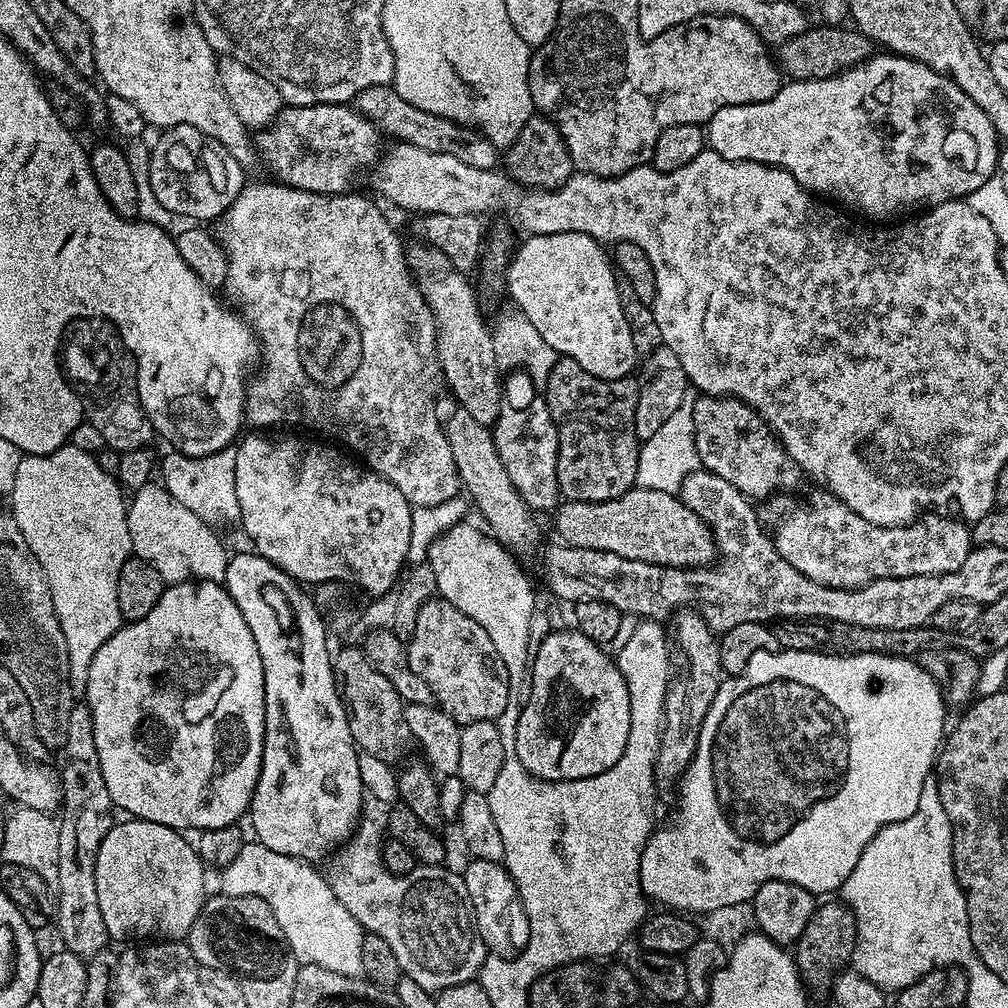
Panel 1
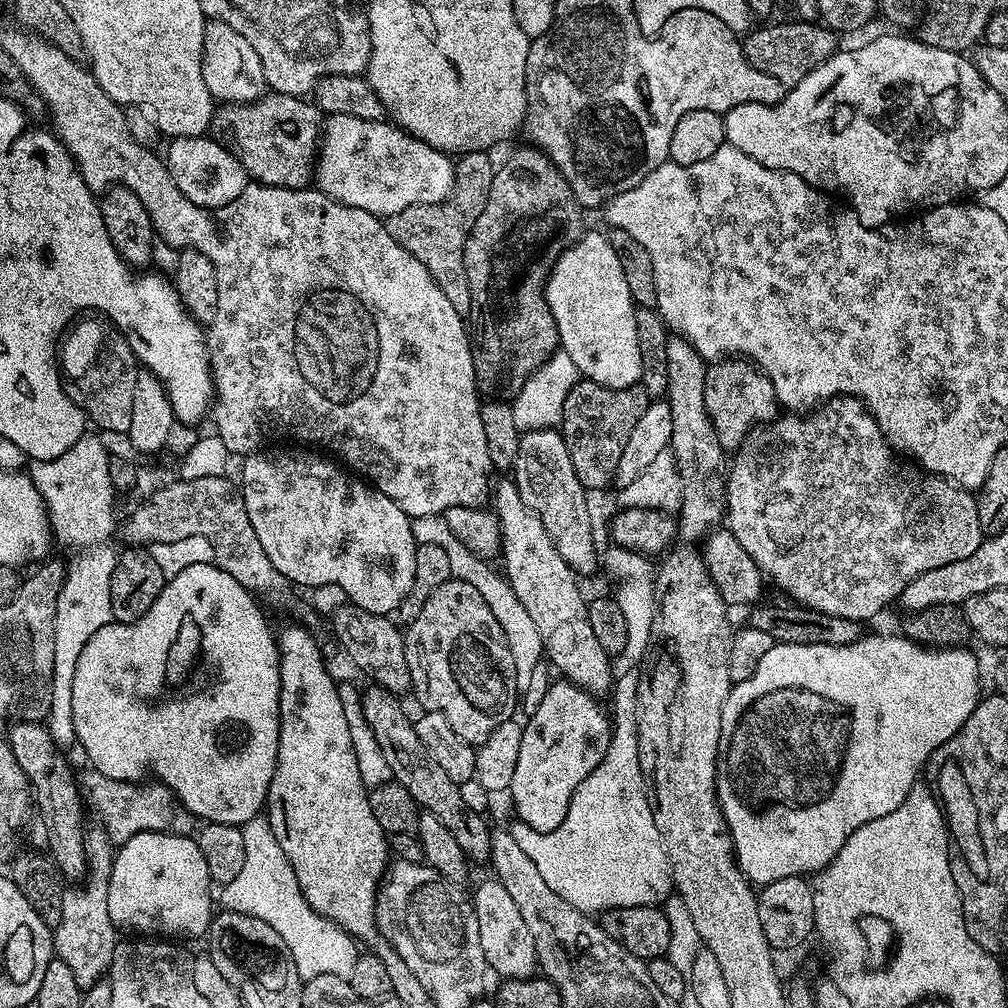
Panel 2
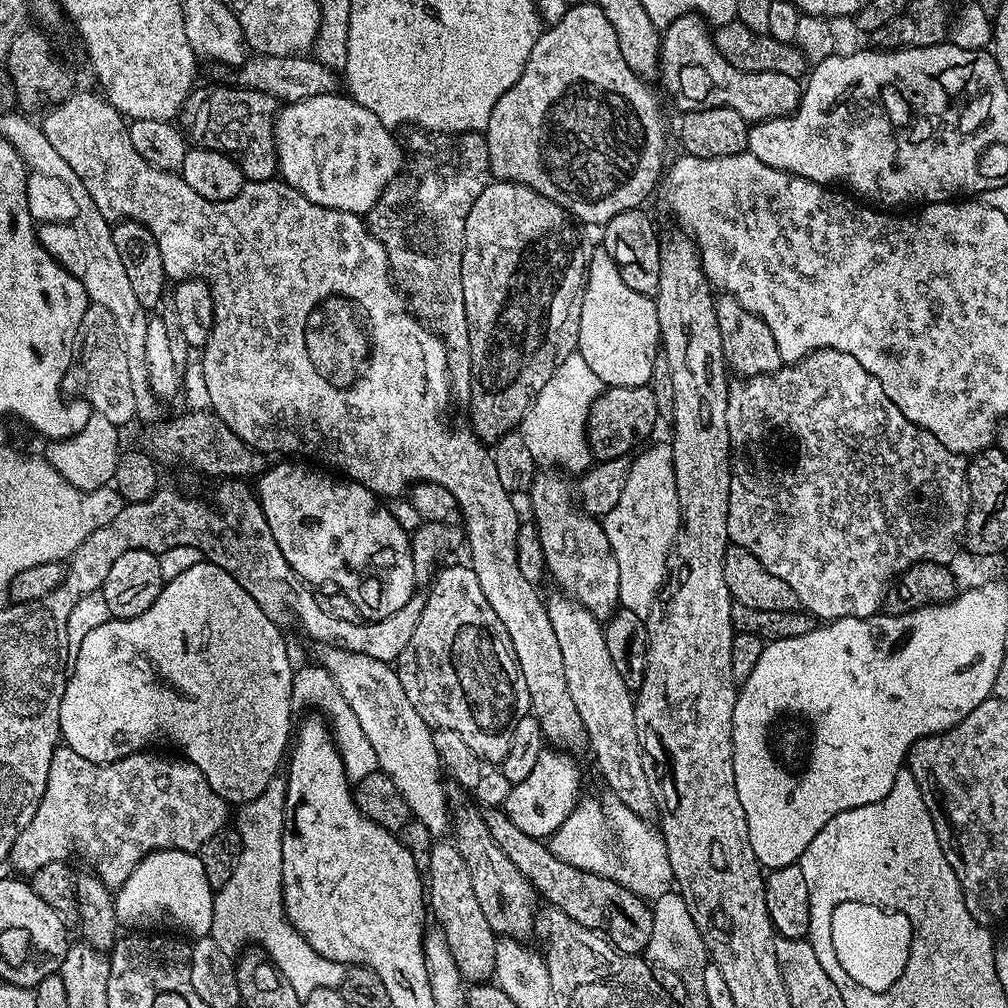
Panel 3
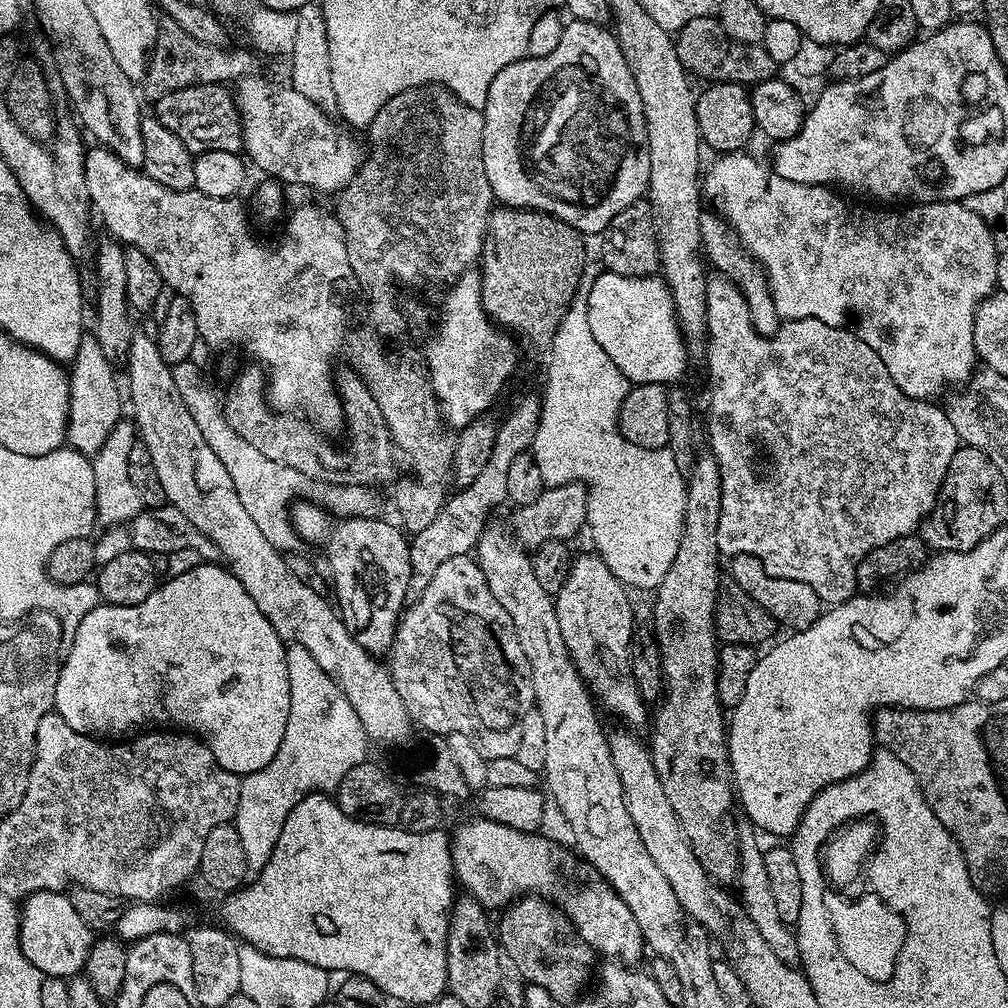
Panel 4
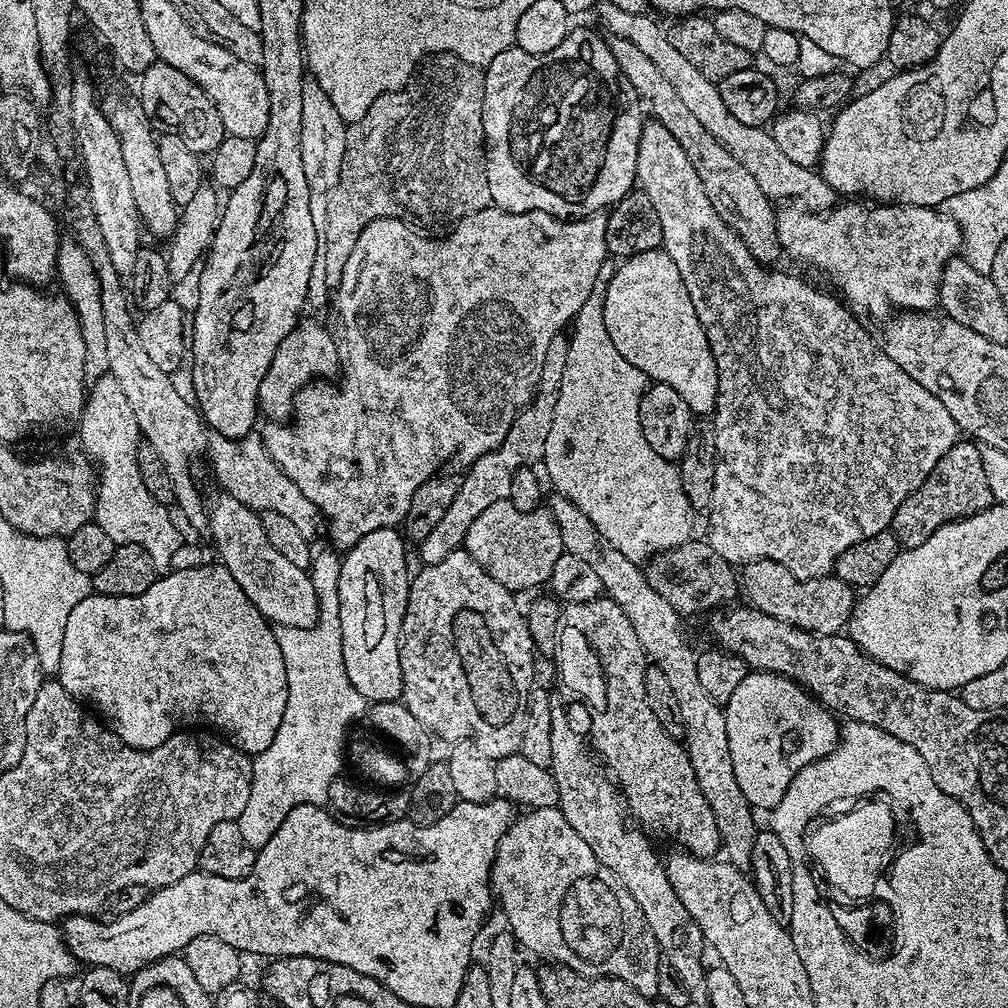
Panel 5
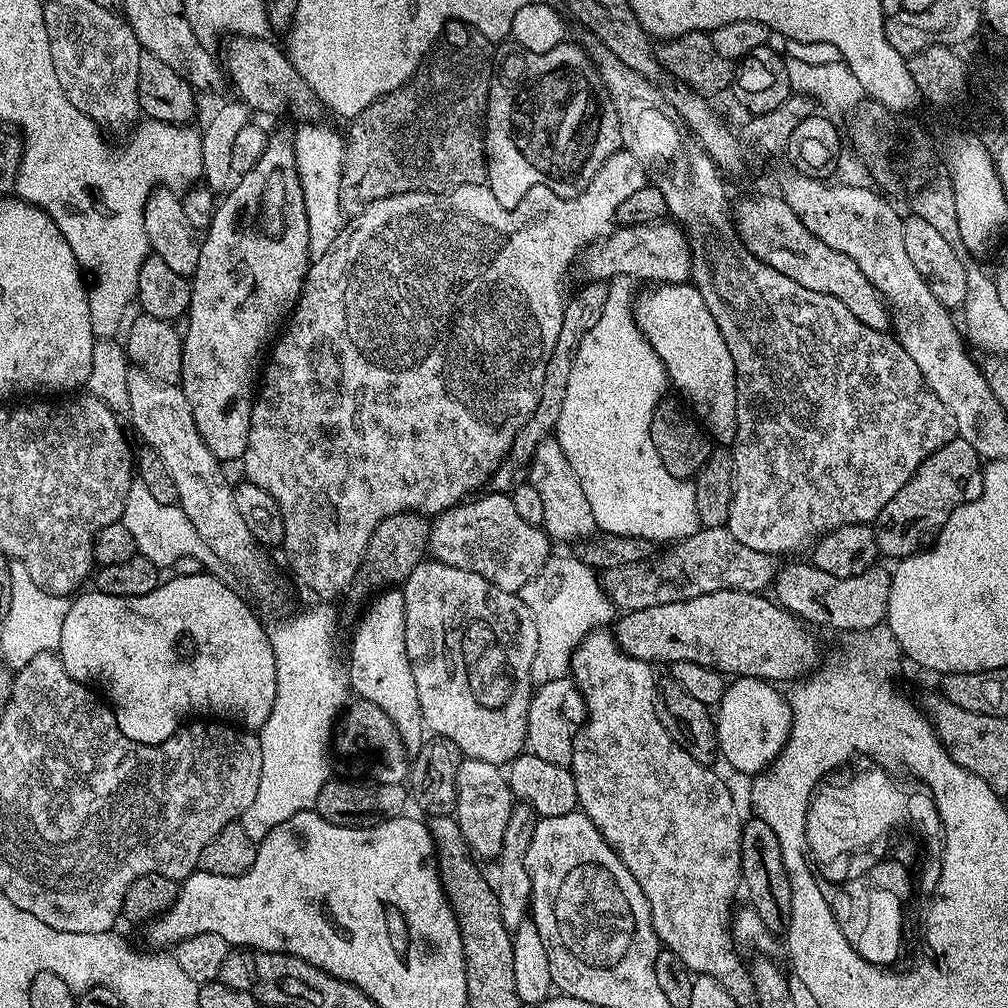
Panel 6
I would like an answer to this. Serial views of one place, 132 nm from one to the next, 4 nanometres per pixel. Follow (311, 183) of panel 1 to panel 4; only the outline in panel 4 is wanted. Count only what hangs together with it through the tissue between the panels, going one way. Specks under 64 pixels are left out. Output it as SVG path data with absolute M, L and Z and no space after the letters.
M191 84L182 90L174 90L155 101L154 115L160 119L162 126L166 126L166 130L178 134L178 138L182 138L182 146L186 146L193 154L210 150L240 152L244 147L244 127L240 121L240 111L236 109L236 97L223 84Z

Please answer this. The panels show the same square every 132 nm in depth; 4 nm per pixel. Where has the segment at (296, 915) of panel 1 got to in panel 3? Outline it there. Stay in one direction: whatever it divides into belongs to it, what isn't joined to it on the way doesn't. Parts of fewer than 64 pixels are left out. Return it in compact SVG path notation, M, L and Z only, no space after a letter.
M278 774L260 794L239 805L240 813L237 816L235 813L234 827L240 836L240 860L234 866L234 874L230 874L230 882L215 889L210 935L229 950L235 950L239 944L248 944L251 940L261 944L263 955L276 965L276 969L303 998L314 990L339 989L344 982L345 965L314 950L284 914L282 834L287 789L287 779Z

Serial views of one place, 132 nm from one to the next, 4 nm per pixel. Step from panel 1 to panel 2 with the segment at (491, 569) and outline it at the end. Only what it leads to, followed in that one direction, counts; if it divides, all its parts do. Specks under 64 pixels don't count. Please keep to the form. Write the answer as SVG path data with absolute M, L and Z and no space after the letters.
M443 513L413 517L411 521L411 532L414 534L417 545L442 547L449 559L451 577L470 582L482 594L486 604L490 606L490 610L493 611L506 634L510 654L514 658L517 693L524 696L524 693L531 688L540 658L542 660L544 656L544 642L538 626L534 623L534 618L526 612L507 579L499 571L494 572L487 561L476 557L460 540L456 539L450 531Z

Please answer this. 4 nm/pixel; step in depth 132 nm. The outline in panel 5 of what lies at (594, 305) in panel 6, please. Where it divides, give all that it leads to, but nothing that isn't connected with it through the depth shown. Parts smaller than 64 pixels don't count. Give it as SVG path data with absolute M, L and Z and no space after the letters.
M564 334L556 336L554 342L550 342L550 350L546 350L546 362L542 362L542 378L538 378L536 397L516 415L514 426L510 426L510 434L506 434L506 438L502 438L502 446L490 450L490 454L482 454L482 458L467 465L465 472L468 473L460 480L458 494L454 494L454 502L450 502L450 506L446 510L445 516L439 520L438 526L434 526L434 530L430 530L430 534L426 534L426 538L419 541L420 562L423 565L442 562L442 558L446 558L446 554L461 547L466 538L466 530L470 530L470 522L474 522L474 518L478 518L478 514L482 514L482 510L494 506L494 502L507 500L510 494L510 482L514 482L514 474L518 474L518 470L532 468L543 461L546 454L546 437L550 434L550 425L554 422L554 409L558 407L558 394L562 390L562 374L566 374L568 342L569 337Z

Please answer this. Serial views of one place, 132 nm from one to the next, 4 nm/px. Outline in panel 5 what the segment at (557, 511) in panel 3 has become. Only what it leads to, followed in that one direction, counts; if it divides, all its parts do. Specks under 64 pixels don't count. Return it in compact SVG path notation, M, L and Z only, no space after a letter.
M607 598L581 604L565 603L556 618L555 656L556 676L561 686L573 692L588 707L588 716L592 719L591 747L603 767L614 777L631 819L653 837L669 836L677 840L680 843L677 845L685 852L705 858L715 857L722 843L714 810L700 789L683 743L662 730L662 722L654 718L654 710L650 710L650 702L646 702L646 657L642 642L638 642L638 634L634 634L634 626L630 626L630 618L622 614L622 606Z

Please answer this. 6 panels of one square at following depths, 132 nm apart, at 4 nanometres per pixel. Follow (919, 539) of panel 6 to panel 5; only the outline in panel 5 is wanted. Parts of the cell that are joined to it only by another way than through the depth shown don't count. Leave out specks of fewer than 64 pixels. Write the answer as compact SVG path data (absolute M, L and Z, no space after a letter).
M964 438L938 458L938 466L930 470L926 482L922 482L922 486L918 486L902 506L898 506L890 530L896 535L901 549L922 546L922 542L926 542L926 538L943 524L973 516L975 512L991 508L993 503L980 448L971 439Z

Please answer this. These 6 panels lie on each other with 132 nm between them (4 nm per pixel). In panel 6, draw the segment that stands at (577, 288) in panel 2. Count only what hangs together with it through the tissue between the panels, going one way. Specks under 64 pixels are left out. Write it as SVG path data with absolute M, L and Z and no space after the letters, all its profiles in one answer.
M661 283L653 288L656 289L649 296L644 296L641 300L639 297L634 308L640 333L658 354L668 375L669 385L681 392L679 395L700 421L704 431L717 445L731 446L736 441L736 371L734 358L730 358L730 350L726 346L726 338L722 338L722 330L718 330L718 322L714 322L714 314L710 314L706 301L702 299L702 294L698 294L695 284Z

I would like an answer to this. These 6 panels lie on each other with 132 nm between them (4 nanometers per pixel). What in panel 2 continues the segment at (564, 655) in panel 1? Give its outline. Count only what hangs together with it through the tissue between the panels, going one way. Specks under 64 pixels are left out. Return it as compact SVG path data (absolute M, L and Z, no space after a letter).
M563 678L557 679L557 684L552 684L544 692L544 697L540 700L540 705L532 712L532 717L526 720L524 724L524 733L522 734L522 750L518 750L518 766L514 766L514 778L512 779L512 787L510 789L510 795L512 795L512 804L516 807L519 823L530 826L534 830L539 832L549 832L554 830L558 826L562 826L562 822L566 818L568 813L568 807L570 802L574 798L574 790L578 790L578 786L586 779L590 773L594 770L594 766L598 766L598 762L604 760L606 750L610 746L612 741L612 721L609 713L599 704L597 697L593 693L588 692L585 688L578 687L577 684L573 684L572 681Z

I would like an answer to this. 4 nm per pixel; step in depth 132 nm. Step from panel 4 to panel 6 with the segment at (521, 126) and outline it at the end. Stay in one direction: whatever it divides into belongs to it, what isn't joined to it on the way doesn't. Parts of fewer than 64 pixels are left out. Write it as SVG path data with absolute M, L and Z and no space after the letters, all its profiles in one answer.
M515 42L499 45L488 95L488 114L484 117L484 154L488 158L487 186L502 206L518 206L524 195L539 184L559 196L576 196L590 186L606 158L621 148L614 102L583 47L556 42L546 54L534 54Z

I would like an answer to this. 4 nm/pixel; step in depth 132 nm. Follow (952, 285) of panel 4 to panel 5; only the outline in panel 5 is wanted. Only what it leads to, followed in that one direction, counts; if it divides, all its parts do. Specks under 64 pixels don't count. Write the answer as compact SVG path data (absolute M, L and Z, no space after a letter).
M840 202L822 212L805 210L800 206L781 207L776 213L776 237L780 239L781 249L794 259L813 264L818 271L825 272L836 283L835 291L842 292L843 299L853 309L865 308L874 316L884 317L893 310L926 312L935 309L940 298L944 267L962 248L960 228L954 218L944 210L909 204L877 203L869 206L864 202L844 203L848 204Z

